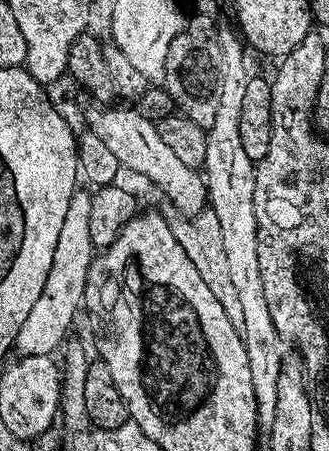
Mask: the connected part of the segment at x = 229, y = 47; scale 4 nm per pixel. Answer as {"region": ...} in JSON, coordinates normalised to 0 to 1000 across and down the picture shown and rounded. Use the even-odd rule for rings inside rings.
{"region":[[[672,53],[663,62],[660,84],[669,91],[669,118],[675,144],[672,162],[672,211],[666,239],[657,246],[647,282],[629,288],[632,308],[629,341],[617,366],[620,399],[629,417],[629,439],[641,463],[669,497],[678,514],[681,557],[690,559],[690,581],[699,585],[702,621],[714,643],[726,650],[726,665],[739,678],[742,725],[736,729],[739,756],[754,778],[754,809],[763,816],[766,858],[787,865],[796,854],[796,831],[809,829],[815,814],[830,816],[845,800],[851,769],[857,769],[836,718],[827,716],[827,698],[818,696],[815,670],[805,665],[802,627],[793,625],[790,588],[781,572],[778,545],[778,481],[775,481],[775,359],[745,341],[733,324],[729,306],[729,257],[733,239],[742,237],[745,195],[763,175],[760,157],[748,144],[745,98],[726,71],[702,55]]]}

